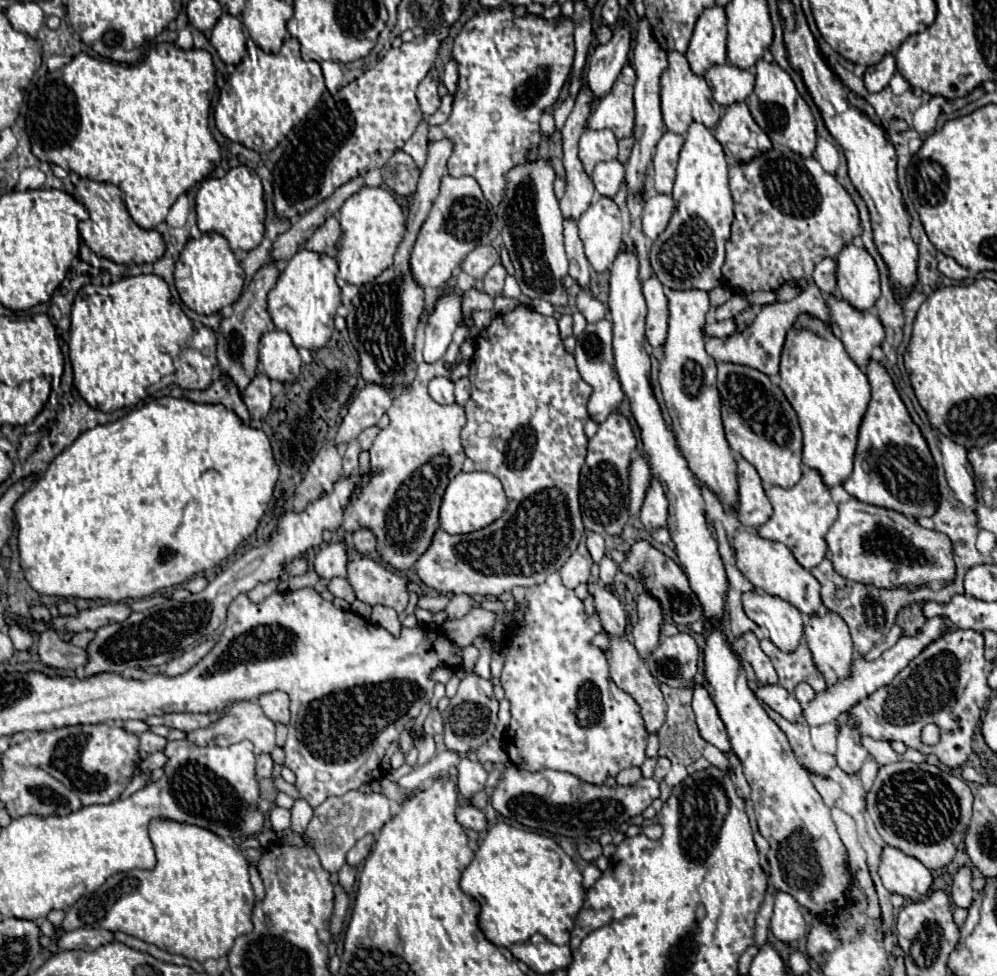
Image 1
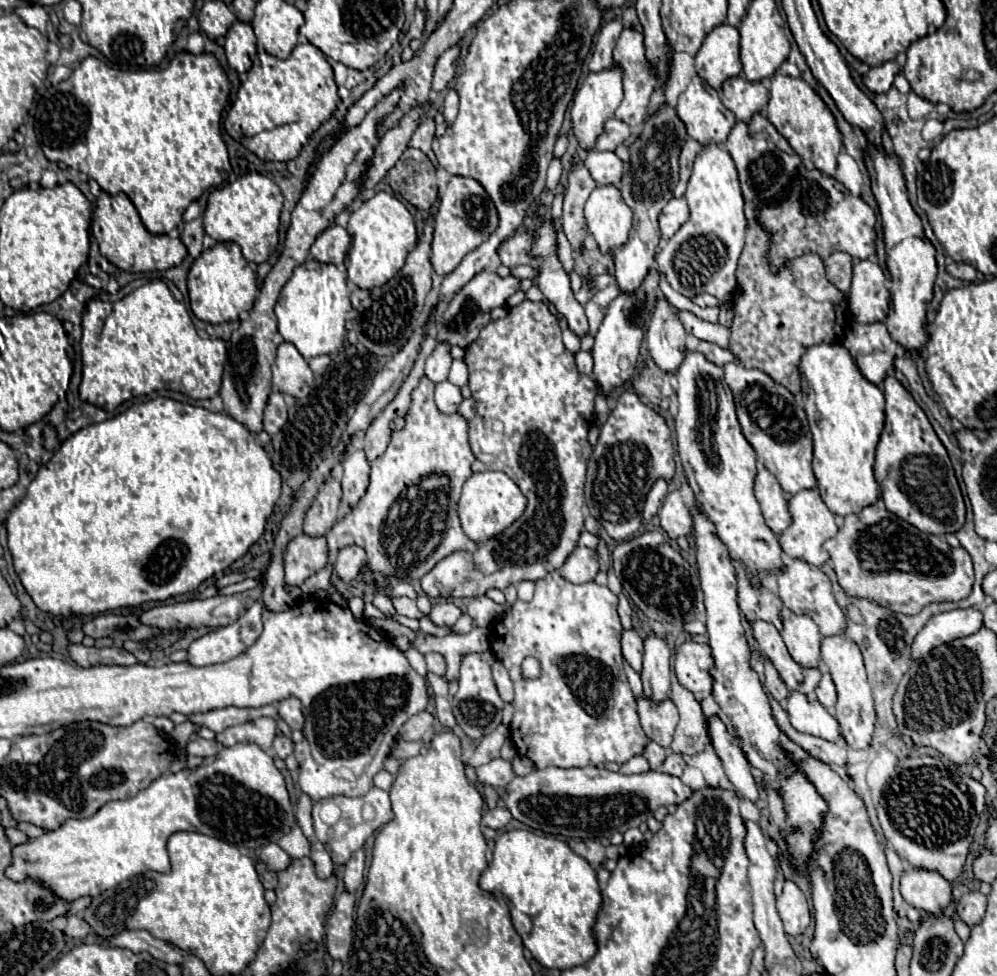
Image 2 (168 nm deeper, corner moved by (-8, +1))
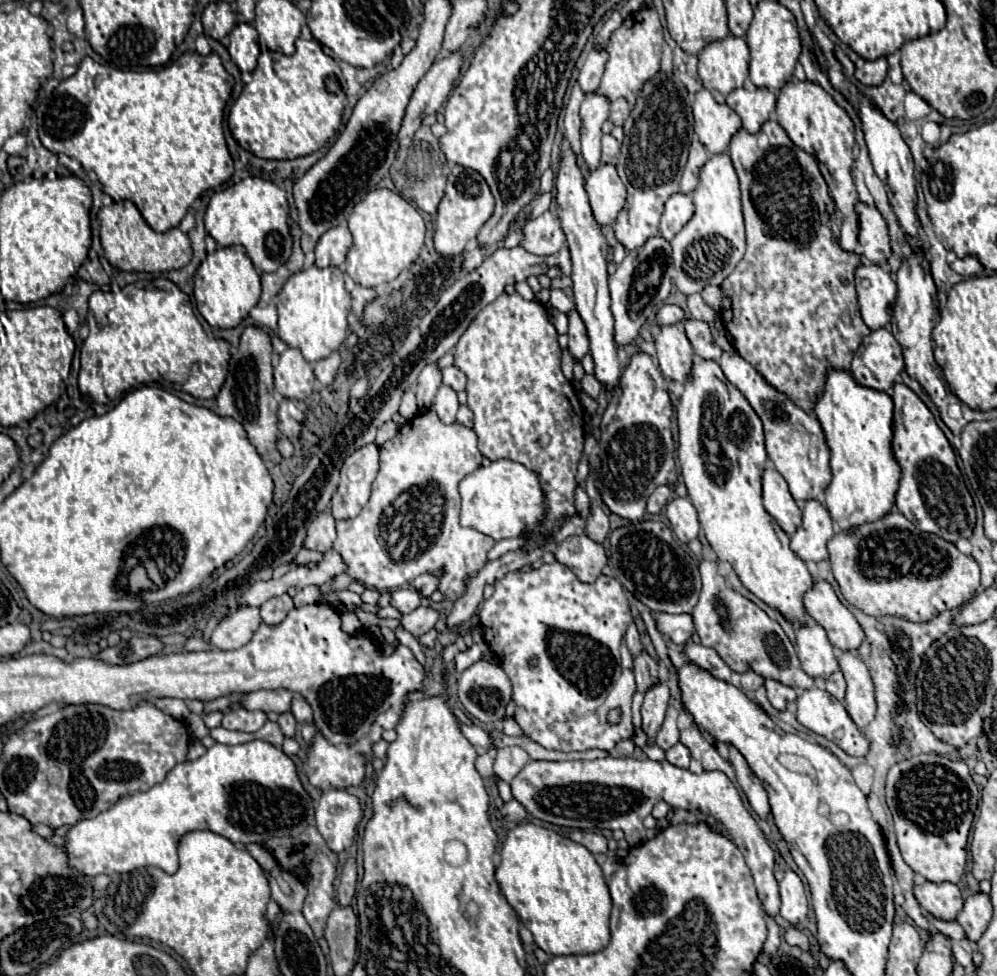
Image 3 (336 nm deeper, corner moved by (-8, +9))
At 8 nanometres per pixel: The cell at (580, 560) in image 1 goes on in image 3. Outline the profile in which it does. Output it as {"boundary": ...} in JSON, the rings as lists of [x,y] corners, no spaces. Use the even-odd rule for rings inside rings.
{"boundary":[[[588,536],[566,538],[556,546],[554,556],[560,564],[568,566],[582,582],[594,582],[606,566],[604,546],[592,542]]]}

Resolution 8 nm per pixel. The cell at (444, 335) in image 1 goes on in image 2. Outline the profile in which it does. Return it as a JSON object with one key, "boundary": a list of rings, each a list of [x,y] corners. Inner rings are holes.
{"boundary":[[[438,344],[436,350],[428,356],[426,360],[426,378],[434,384],[438,382],[444,382],[448,378],[448,372],[450,372],[450,364],[452,364],[452,358],[450,358],[450,346],[448,344]]]}

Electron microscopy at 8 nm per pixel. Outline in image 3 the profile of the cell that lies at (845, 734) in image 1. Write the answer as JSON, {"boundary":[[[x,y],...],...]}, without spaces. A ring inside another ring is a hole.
{"boundary":[[[838,652],[838,664],[846,678],[846,698],[844,708],[854,724],[862,730],[866,728],[876,714],[876,700],[874,700],[874,684],[870,672],[862,658],[856,652]]]}

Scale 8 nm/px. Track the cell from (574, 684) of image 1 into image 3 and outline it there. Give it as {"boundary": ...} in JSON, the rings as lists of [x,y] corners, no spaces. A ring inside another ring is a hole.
{"boundary":[[[552,562],[542,564],[538,570],[506,574],[494,588],[492,598],[484,600],[480,608],[480,624],[486,644],[498,656],[512,682],[512,700],[516,704],[514,720],[520,724],[522,732],[546,750],[560,752],[584,752],[588,748],[612,750],[616,742],[632,738],[630,704],[636,682],[633,657],[624,640],[632,614],[620,582],[616,578],[598,576],[596,582],[584,584],[568,566]],[[530,656],[538,658],[536,668],[528,668]],[[614,708],[622,712],[620,722],[608,724],[608,712]]]}

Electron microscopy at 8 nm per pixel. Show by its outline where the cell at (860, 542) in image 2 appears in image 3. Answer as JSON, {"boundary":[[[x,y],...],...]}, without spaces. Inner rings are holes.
{"boundary":[[[890,510],[876,522],[834,534],[828,542],[830,564],[844,598],[870,616],[902,616],[926,622],[942,610],[966,604],[980,586],[980,566],[962,554],[952,542],[922,532],[898,510]]]}

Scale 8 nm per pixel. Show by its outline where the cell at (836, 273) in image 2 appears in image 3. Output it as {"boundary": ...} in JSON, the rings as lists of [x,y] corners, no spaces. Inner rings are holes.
{"boundary":[[[788,80],[778,94],[776,102],[776,114],[778,124],[786,130],[790,140],[802,148],[804,152],[816,156],[820,162],[820,172],[828,184],[830,196],[836,202],[836,210],[844,210],[848,218],[842,222],[842,234],[840,234],[840,248],[844,252],[852,252],[858,244],[856,234],[856,214],[852,214],[852,202],[858,202],[856,186],[850,176],[852,168],[852,148],[854,148],[854,124],[850,116],[834,102],[834,98],[822,90],[822,86],[814,82],[800,82],[800,80]]]}

